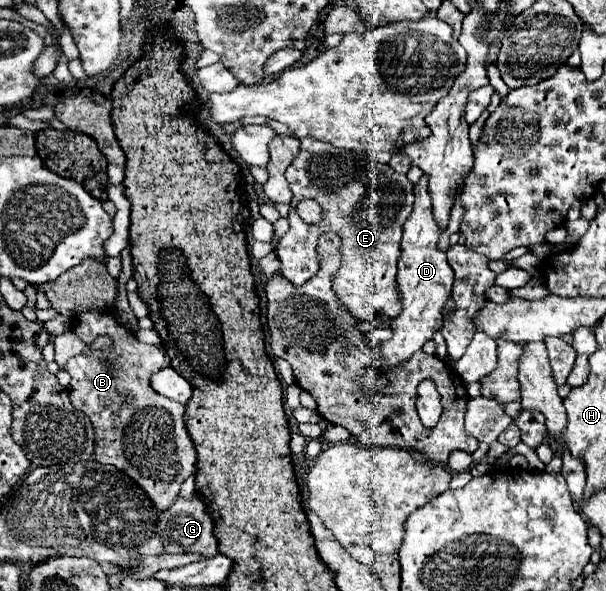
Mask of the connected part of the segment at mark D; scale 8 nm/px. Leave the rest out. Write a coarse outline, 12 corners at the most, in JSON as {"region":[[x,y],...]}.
{"region":[[428,176],[414,184],[398,286],[402,312],[382,342],[388,364],[442,326],[454,270],[438,248]]}

